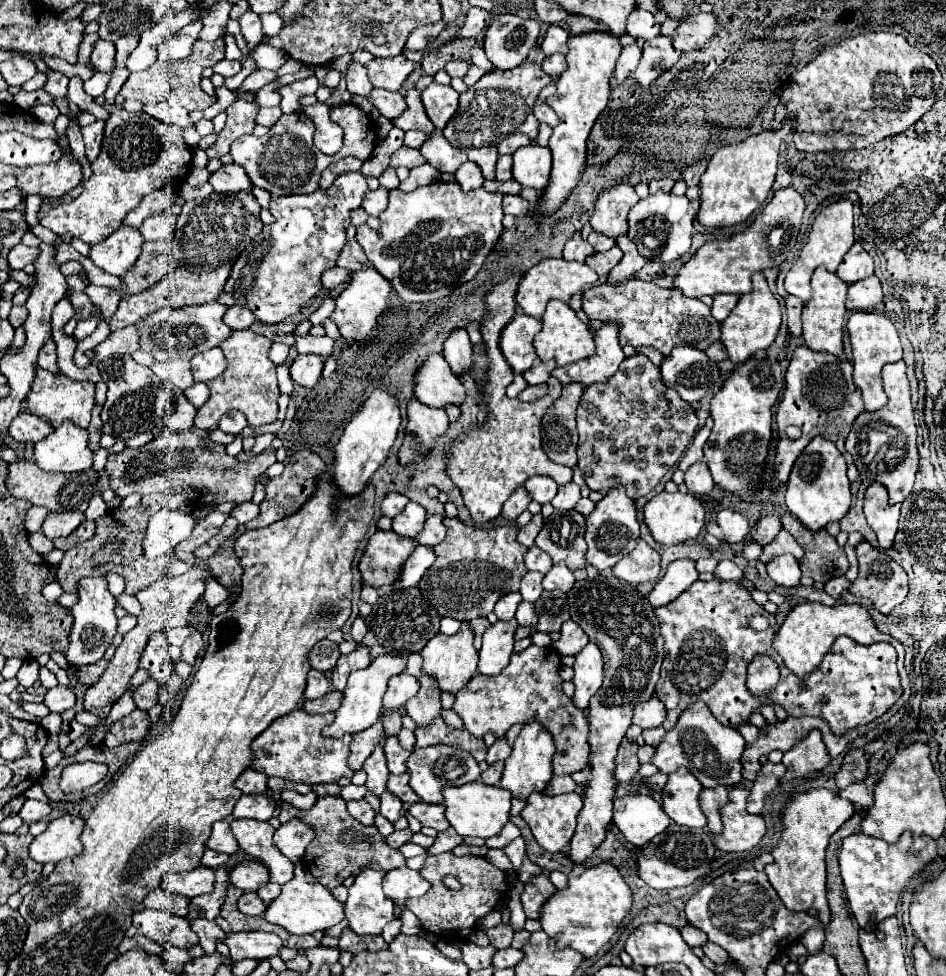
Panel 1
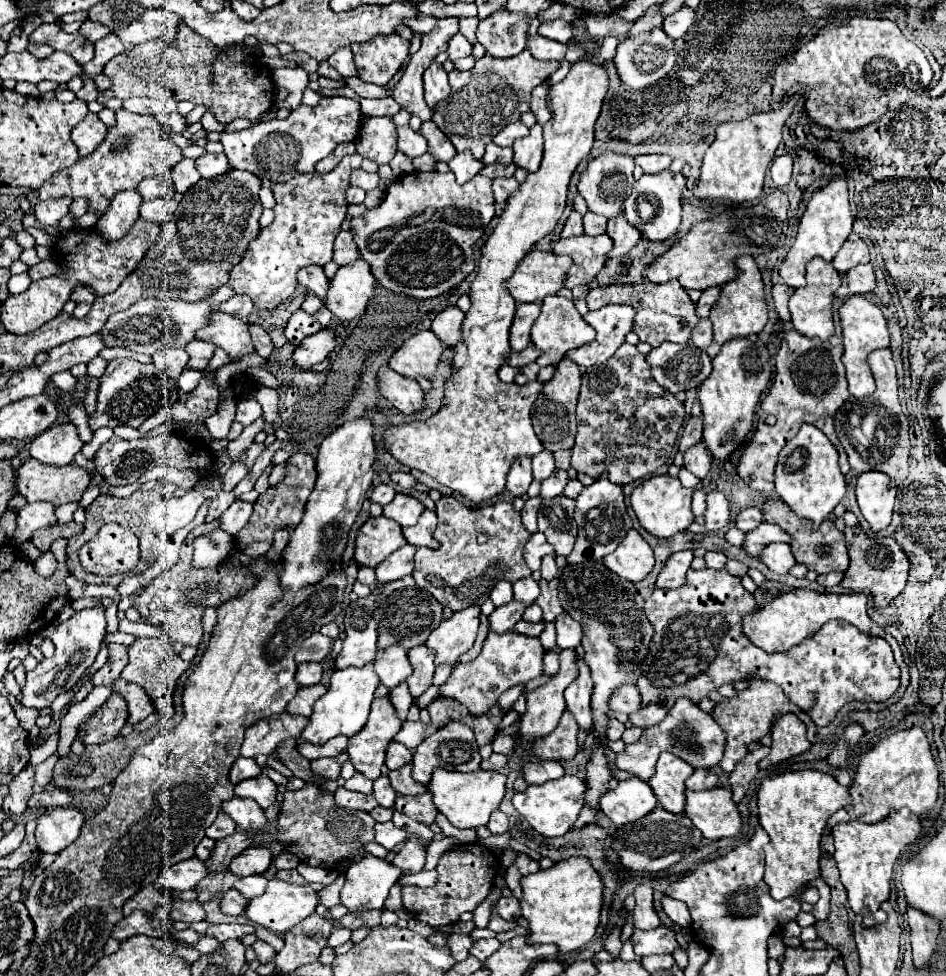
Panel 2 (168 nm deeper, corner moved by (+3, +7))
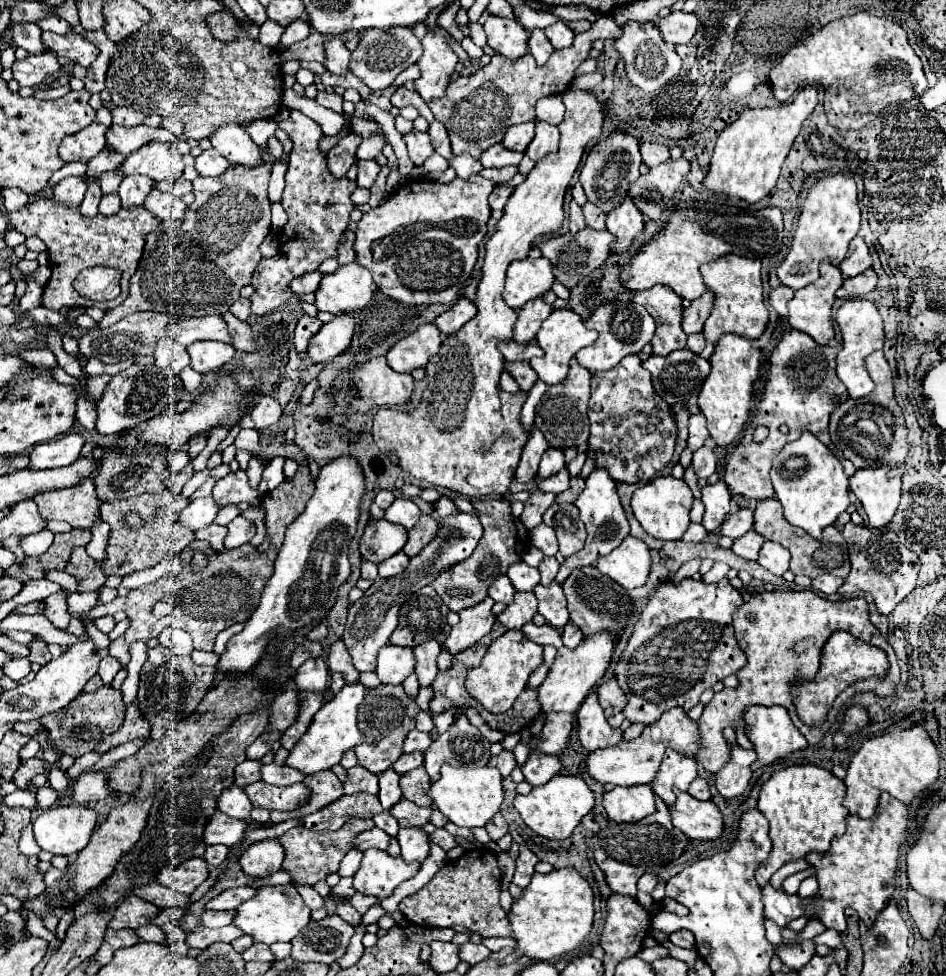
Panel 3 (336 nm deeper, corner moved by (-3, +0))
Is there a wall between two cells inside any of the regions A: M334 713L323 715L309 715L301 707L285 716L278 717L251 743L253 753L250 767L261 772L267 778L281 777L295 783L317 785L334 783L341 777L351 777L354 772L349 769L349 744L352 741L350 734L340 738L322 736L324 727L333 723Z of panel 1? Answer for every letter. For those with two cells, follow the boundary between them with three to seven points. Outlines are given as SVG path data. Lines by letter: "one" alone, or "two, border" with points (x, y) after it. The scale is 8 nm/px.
A: one

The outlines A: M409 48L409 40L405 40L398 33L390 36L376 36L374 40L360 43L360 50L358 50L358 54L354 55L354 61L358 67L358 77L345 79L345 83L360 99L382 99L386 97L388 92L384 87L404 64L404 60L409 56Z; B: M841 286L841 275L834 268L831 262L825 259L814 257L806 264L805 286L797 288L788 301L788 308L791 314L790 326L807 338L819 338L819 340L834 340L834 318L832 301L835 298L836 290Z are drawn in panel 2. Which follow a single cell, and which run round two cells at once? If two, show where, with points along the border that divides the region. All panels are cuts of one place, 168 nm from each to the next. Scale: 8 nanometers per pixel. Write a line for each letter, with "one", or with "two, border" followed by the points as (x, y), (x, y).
A: two, border (358, 77), (371, 83), (383, 87)
B: one

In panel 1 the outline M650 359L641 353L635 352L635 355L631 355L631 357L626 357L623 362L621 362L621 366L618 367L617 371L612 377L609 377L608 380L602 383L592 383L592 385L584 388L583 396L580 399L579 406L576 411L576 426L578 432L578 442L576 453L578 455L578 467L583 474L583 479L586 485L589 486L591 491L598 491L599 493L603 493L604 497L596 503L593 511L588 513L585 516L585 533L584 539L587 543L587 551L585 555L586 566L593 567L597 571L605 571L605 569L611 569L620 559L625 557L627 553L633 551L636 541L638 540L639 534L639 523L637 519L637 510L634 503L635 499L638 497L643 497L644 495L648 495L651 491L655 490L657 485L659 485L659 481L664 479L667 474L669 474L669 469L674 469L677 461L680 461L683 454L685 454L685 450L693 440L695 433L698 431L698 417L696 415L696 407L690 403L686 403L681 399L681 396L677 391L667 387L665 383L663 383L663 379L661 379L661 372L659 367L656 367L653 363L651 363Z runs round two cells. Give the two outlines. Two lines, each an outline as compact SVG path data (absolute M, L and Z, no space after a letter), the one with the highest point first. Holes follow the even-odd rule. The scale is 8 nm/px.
M641 353L626 357L612 377L584 388L576 411L578 467L591 491L607 494L614 487L624 488L631 499L638 499L655 490L659 481L680 461L698 431L696 407L681 399L677 391L661 379L659 367Z
M614 487L596 503L593 511L585 516L584 539L587 543L585 555L586 566L597 571L611 569L627 553L633 551L639 534L639 523L634 499L631 499L624 488Z

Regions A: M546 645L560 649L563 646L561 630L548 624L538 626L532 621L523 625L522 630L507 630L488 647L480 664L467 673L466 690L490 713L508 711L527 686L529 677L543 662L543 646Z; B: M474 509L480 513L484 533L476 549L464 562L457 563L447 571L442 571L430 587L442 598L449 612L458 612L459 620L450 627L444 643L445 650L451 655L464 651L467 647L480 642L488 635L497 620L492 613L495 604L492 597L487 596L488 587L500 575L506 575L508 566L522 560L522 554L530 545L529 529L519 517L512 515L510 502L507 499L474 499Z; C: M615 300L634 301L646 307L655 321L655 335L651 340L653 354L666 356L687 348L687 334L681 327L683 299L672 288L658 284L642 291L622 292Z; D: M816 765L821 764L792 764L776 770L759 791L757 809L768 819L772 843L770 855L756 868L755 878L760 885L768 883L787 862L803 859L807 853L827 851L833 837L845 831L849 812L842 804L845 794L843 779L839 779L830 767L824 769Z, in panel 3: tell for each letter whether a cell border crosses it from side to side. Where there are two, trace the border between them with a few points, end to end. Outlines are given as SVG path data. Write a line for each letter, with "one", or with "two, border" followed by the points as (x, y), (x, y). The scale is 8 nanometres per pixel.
A: two, border (521, 631), (530, 639), (543, 645)
B: two, border (486, 595), (482, 600), (462, 608), (458, 612)
C: one
D: one

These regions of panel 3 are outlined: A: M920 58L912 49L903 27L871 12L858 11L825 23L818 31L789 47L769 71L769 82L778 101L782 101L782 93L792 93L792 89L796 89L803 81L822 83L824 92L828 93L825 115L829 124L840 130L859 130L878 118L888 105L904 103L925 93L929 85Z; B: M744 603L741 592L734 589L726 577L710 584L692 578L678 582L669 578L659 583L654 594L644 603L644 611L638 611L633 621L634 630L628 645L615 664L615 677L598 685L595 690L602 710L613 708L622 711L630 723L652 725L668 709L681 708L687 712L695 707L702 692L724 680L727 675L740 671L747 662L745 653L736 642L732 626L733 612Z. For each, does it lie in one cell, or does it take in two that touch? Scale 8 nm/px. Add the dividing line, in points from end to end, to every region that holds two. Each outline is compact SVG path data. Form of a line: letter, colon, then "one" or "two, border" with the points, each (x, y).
A: one
B: two, border (615, 677), (626, 698), (622, 711)

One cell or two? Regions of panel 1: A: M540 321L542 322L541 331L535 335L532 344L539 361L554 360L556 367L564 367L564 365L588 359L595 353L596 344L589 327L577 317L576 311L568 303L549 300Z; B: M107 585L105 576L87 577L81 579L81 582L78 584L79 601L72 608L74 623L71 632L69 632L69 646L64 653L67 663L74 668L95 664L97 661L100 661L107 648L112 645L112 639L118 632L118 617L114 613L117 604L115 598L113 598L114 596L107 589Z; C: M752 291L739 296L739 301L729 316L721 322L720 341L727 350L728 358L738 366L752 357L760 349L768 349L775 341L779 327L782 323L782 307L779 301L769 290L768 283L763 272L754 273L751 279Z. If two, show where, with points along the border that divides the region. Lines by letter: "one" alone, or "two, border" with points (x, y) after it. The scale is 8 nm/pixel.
A: one
B: one
C: one

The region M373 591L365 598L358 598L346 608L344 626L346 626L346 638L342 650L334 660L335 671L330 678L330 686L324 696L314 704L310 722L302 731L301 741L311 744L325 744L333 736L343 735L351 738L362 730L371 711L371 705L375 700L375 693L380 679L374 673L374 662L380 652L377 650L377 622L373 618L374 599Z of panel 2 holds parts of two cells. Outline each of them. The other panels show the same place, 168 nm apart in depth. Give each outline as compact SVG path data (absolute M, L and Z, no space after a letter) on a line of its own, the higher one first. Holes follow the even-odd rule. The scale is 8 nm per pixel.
M373 591L347 606L344 616L346 638L334 660L335 670L374 663L380 654L377 650L377 622L373 618L375 595Z
M369 662L365 666L349 666L342 670L335 670L330 678L330 686L324 696L314 704L310 722L302 731L301 741L311 744L325 744L333 736L343 735L351 738L362 730L371 711L371 705L375 700L375 693L380 679L374 673L374 663Z

